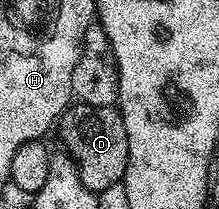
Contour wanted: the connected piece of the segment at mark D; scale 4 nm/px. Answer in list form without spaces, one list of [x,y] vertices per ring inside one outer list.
[[[71,104],[57,122],[57,131],[63,137],[66,153],[75,161],[81,184],[100,192],[110,185],[122,183],[129,160],[129,140],[125,132],[123,116],[115,106],[84,106]]]

